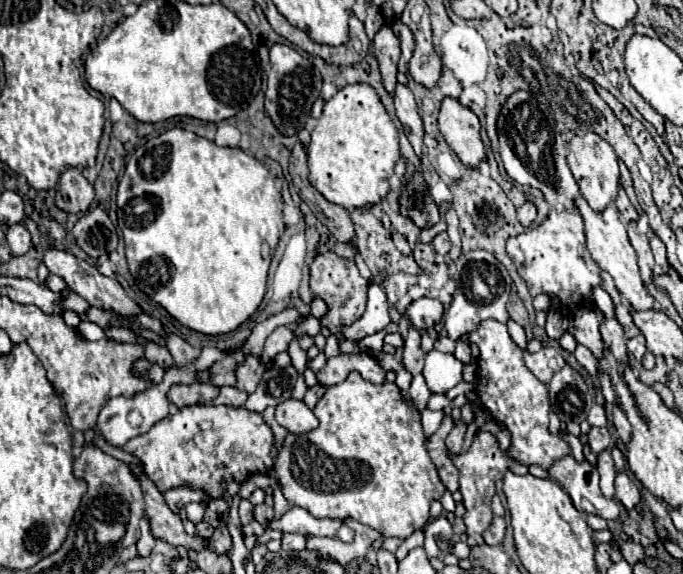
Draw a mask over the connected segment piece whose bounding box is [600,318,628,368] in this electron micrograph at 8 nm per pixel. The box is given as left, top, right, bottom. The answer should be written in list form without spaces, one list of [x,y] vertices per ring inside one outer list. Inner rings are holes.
[[[602,318],[602,322],[600,322],[600,334],[602,334],[604,344],[618,358],[620,368],[624,368],[628,364],[628,352],[626,352],[626,342],[624,342],[624,334],[622,334],[620,322],[616,318]]]

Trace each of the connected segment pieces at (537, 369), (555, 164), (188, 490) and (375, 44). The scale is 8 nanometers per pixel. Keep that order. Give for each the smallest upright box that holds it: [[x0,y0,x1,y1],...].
[[524,346,566,384],[496,90,600,312],[164,484,212,512],[372,22,400,94]]

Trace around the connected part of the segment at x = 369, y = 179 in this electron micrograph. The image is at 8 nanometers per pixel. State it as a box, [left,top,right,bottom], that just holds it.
[306,84,400,208]

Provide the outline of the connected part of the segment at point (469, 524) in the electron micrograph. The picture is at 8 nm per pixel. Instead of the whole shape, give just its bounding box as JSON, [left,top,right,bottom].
[450,432,528,548]

